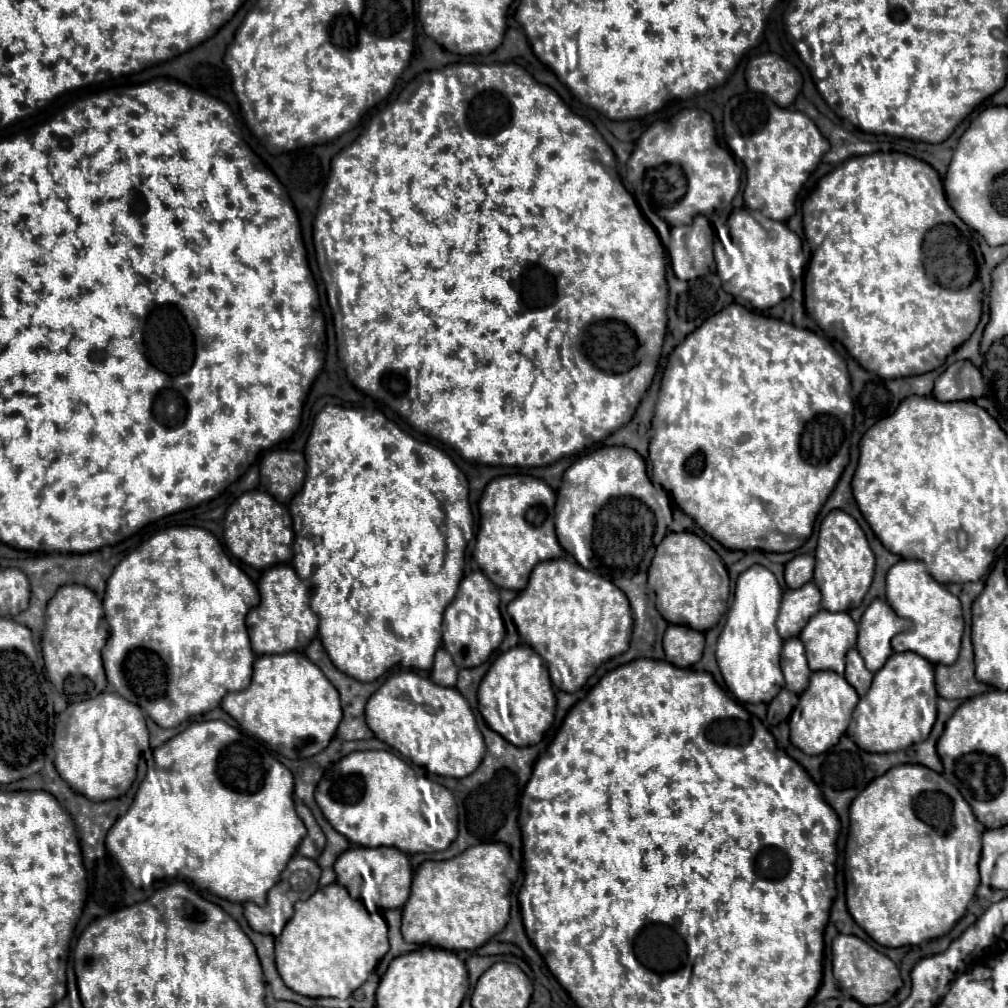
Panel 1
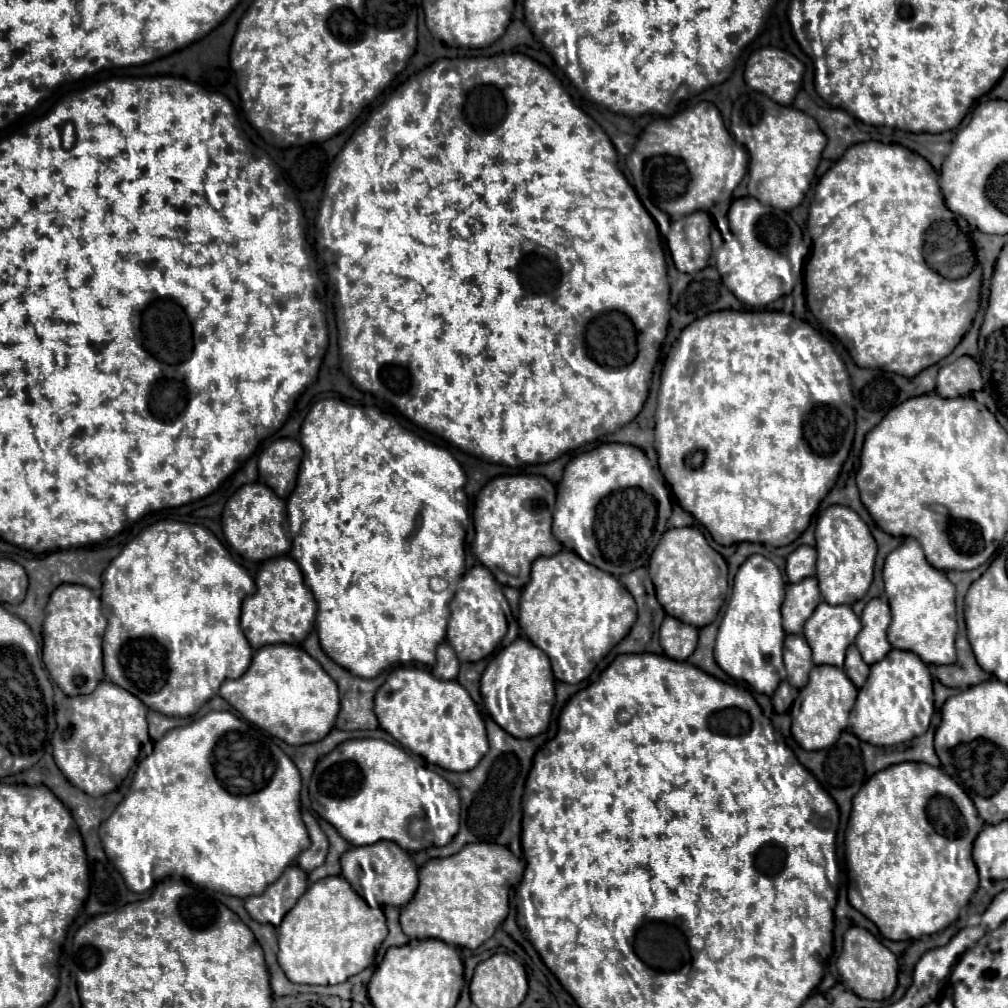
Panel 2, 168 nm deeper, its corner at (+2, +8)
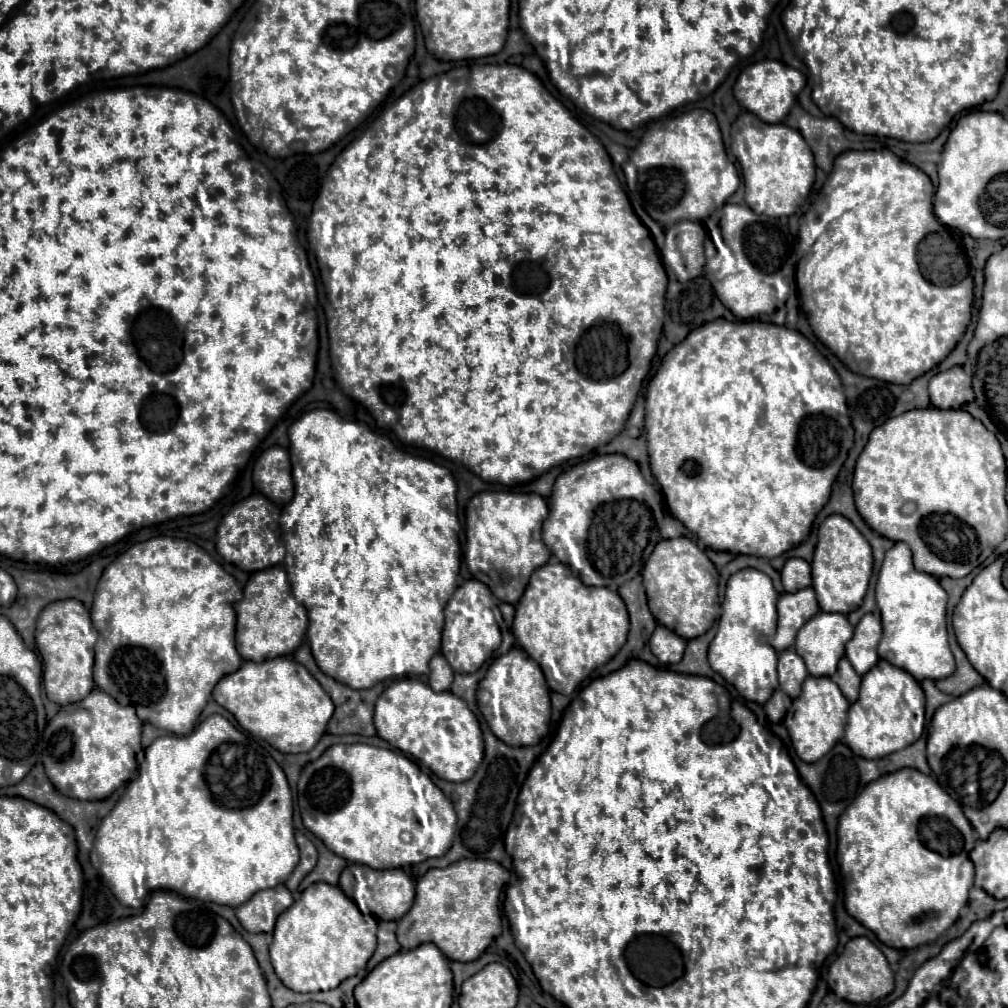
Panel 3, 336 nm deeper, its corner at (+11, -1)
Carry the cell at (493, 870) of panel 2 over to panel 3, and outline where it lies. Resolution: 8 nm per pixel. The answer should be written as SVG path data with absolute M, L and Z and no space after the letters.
M459 859L445 869L429 869L417 881L417 895L411 911L397 921L397 941L403 949L415 949L419 943L435 943L451 961L475 961L501 935L499 895L511 880L511 873L489 859Z

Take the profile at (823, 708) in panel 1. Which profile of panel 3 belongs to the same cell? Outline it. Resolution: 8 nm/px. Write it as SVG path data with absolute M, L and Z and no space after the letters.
M809 675L805 679L803 693L799 695L799 699L793 701L784 719L793 749L805 763L819 761L843 737L845 723L847 723L847 709L849 709L849 701L843 697L837 683L833 683L829 677Z

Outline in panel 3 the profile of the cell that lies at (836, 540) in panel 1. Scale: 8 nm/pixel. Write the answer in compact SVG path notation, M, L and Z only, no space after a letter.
M829 515L817 529L817 545L811 569L813 569L813 589L817 593L821 611L847 615L863 603L863 597L867 593L873 571L871 545L847 517Z

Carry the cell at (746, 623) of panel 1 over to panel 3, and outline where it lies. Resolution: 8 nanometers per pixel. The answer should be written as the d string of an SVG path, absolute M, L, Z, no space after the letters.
M741 569L735 575L729 577L727 589L725 589L725 599L723 599L723 611L717 623L717 635L709 645L709 665L715 673L719 673L727 683L731 683L739 695L747 701L755 701L763 705L771 693L777 689L777 653L775 649L763 641L763 637L773 637L775 627L777 627L777 591L771 583L771 579L757 571L757 569Z

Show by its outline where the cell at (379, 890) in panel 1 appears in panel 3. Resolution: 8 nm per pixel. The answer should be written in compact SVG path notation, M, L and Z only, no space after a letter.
M351 863L341 871L339 887L353 899L363 914L374 915L383 921L401 919L415 899L415 881L403 869L371 869Z

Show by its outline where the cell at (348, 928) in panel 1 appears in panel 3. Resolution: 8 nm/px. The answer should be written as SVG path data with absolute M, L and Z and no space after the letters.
M313 883L287 911L283 911L283 915L279 915L276 921L273 943L269 947L275 975L287 989L297 993L335 989L341 981L355 977L359 971L365 969L377 945L377 929L377 919L373 915L362 914L359 907L353 903L353 899L349 899L337 885Z

